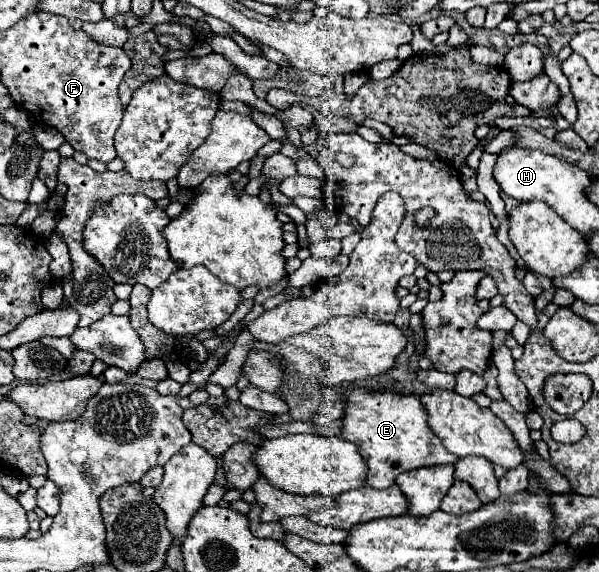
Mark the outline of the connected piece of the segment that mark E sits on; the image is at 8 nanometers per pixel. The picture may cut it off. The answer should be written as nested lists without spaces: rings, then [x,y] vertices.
[[[353,386],[345,392],[345,416],[341,438],[355,444],[369,466],[365,486],[389,488],[395,476],[405,470],[435,464],[455,464],[457,458],[443,448],[443,444],[425,426],[425,410],[417,396],[403,396],[393,390],[371,390]]]

